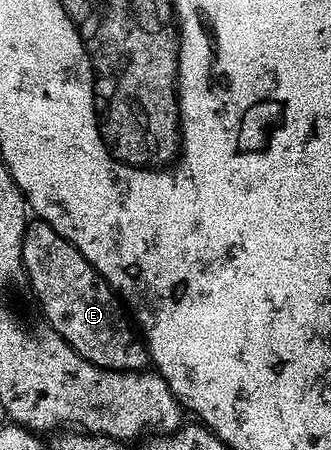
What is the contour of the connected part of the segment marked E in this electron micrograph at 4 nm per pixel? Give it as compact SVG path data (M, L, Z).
M39 219L29 220L24 226L22 259L27 284L29 286L32 284L32 289L36 292L36 301L40 304L45 319L48 320L45 322L65 343L74 347L74 351L78 351L82 359L119 373L138 373L149 368L148 347L144 344L143 336L138 335L120 298L108 286L102 274L97 273L96 268L65 237L58 235L54 227Z

